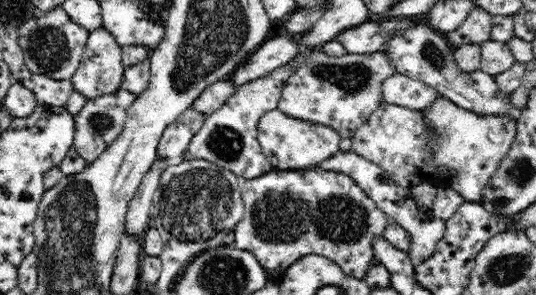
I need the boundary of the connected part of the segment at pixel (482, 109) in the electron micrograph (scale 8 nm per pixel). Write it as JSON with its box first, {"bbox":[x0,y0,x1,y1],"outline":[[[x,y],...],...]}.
{"bbox":[385,24,515,115],"outline":[[[427,24],[412,26],[385,43],[385,54],[397,72],[434,87],[440,95],[449,98],[455,105],[479,115],[512,115],[515,108],[509,104],[510,94],[501,94],[495,78],[483,70],[465,73],[455,62],[454,46],[445,35],[431,29]]]}

